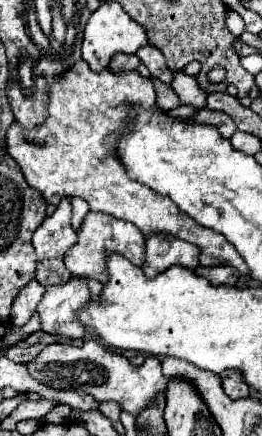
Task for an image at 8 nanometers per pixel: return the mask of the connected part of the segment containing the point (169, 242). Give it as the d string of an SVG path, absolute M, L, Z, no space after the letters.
M154 235L146 239L146 265L144 275L156 277L158 273L170 269L172 265L182 265L186 269L198 267L198 249L176 237Z

